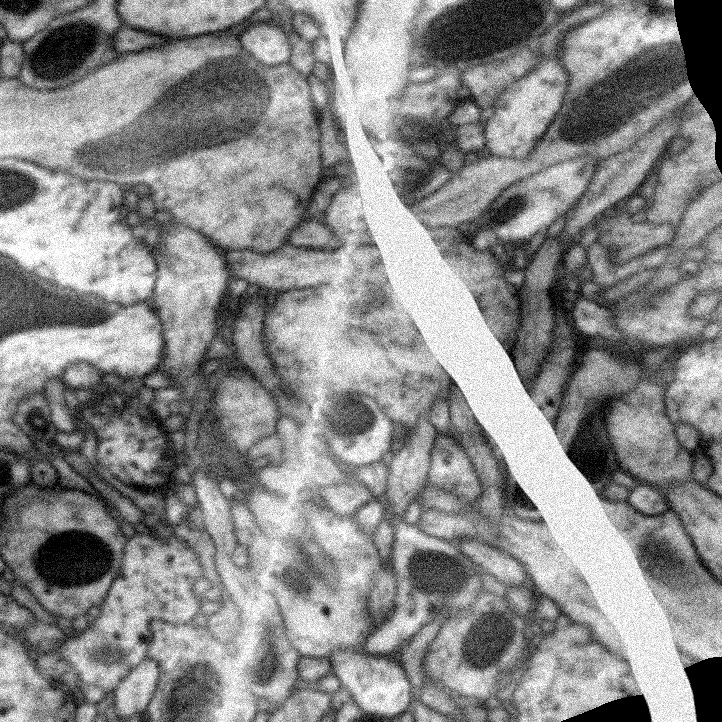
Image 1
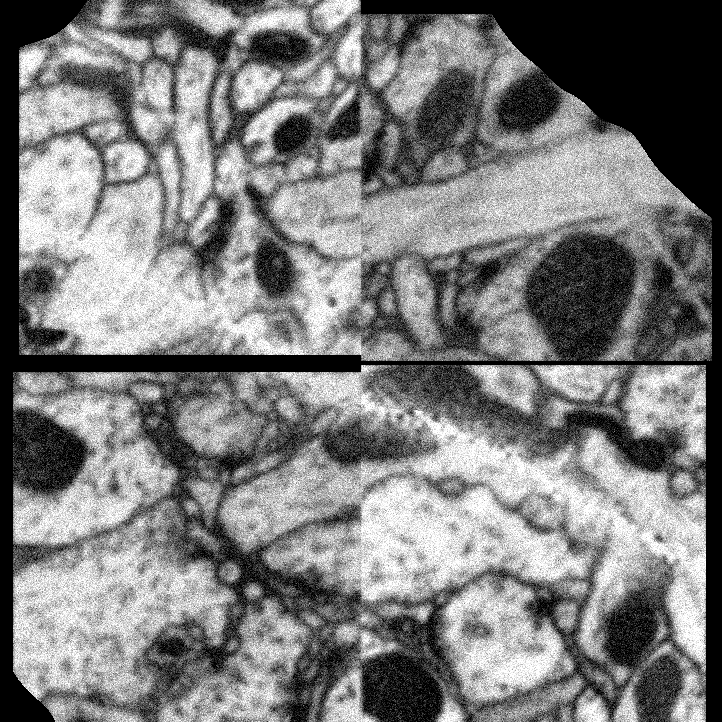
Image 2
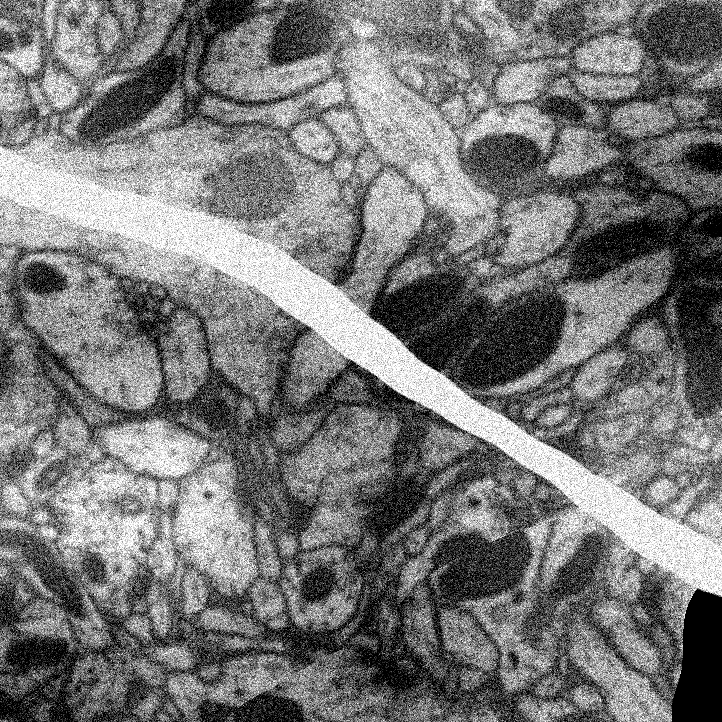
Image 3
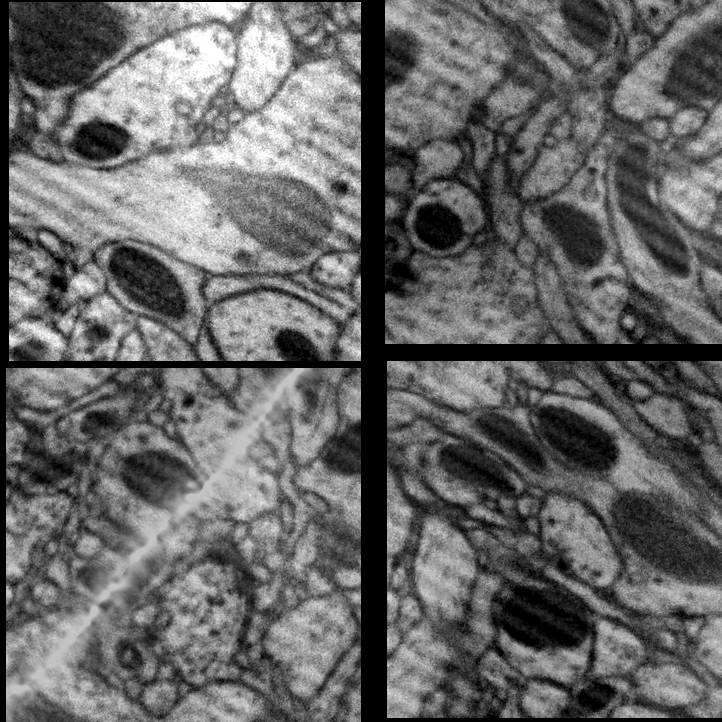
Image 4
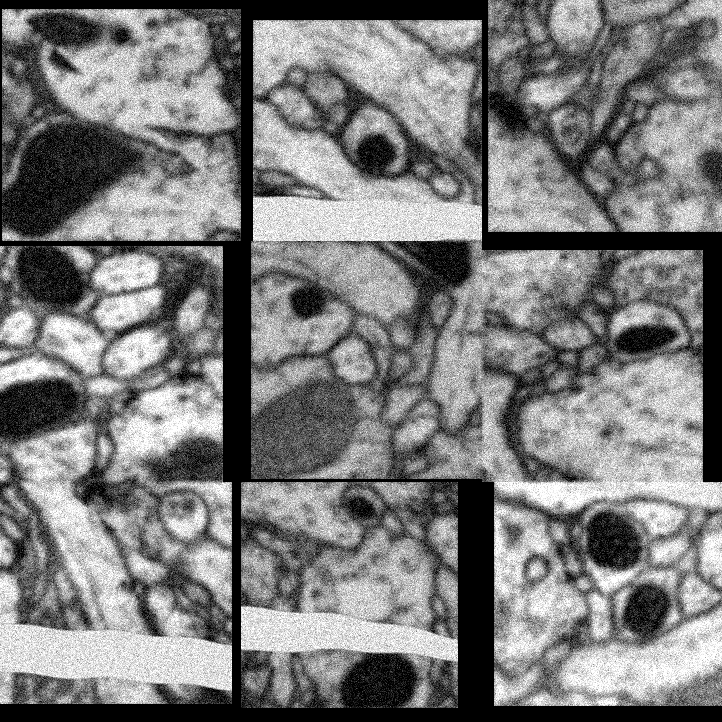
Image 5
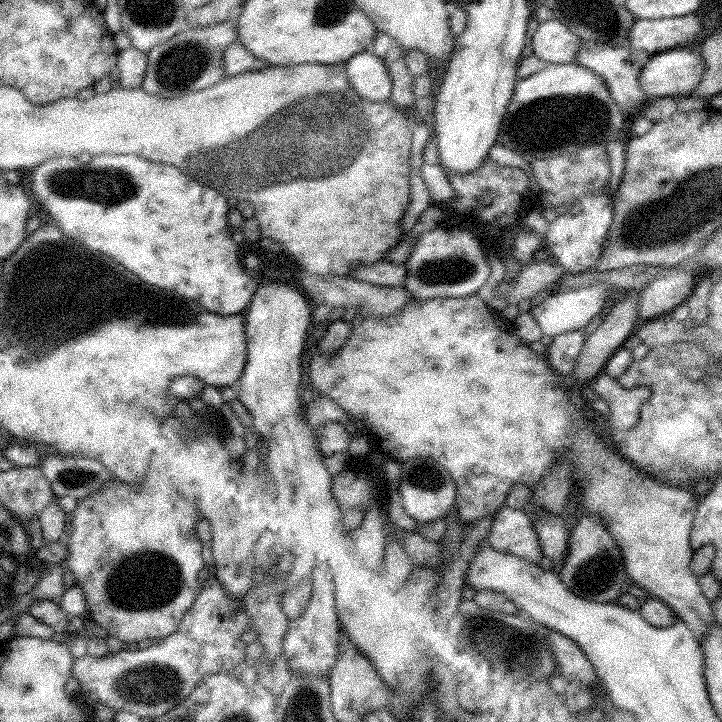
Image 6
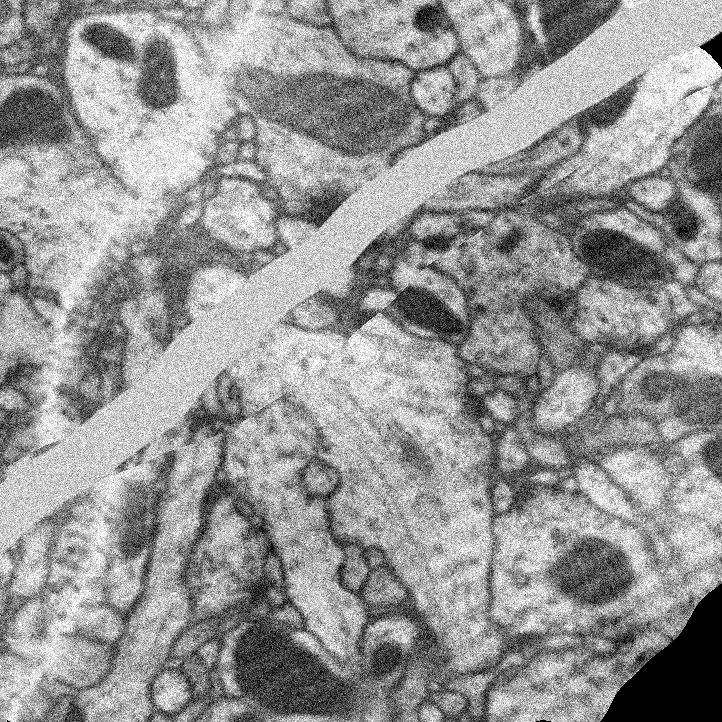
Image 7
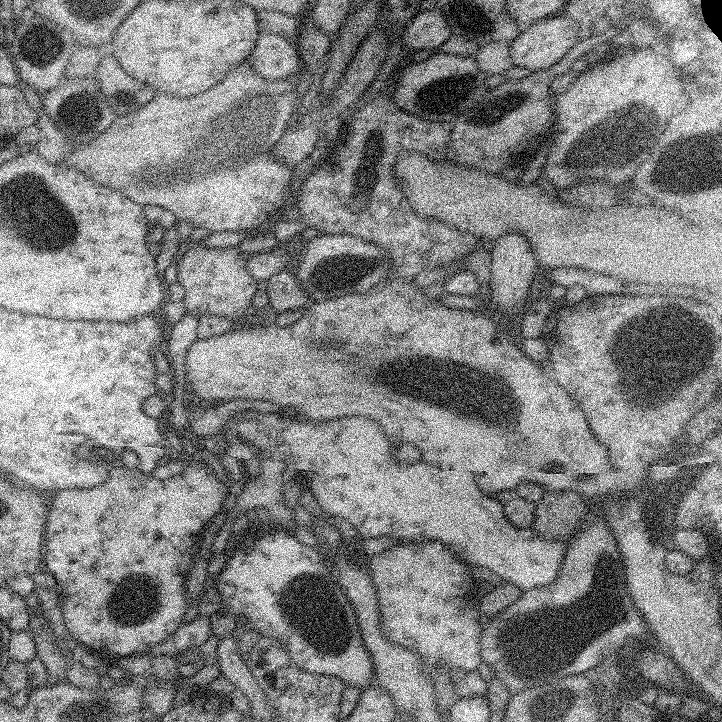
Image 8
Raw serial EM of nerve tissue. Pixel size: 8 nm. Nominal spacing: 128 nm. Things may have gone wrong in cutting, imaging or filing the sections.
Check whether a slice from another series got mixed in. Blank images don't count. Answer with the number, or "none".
none

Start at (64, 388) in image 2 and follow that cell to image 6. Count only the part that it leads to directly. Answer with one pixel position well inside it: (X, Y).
(132, 64)

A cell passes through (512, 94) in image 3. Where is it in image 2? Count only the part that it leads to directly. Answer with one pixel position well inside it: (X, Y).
(252, 84)

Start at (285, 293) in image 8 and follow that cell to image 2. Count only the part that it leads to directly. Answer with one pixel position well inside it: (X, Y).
(287, 405)

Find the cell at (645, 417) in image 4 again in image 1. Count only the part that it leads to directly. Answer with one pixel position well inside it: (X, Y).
(632, 239)

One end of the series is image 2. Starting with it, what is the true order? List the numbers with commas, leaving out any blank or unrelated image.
2, 8, 7, 5, 6, 1, 4, 3

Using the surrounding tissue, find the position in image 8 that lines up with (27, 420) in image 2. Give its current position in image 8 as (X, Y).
(34, 183)

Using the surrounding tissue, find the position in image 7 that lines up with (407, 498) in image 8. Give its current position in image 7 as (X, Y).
(278, 486)

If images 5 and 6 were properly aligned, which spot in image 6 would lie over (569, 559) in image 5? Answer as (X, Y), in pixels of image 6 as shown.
(104, 21)

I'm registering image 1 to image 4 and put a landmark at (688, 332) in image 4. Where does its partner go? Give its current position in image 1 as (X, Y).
(631, 297)

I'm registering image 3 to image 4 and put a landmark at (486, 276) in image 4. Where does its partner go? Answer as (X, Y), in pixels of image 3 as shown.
(378, 526)

